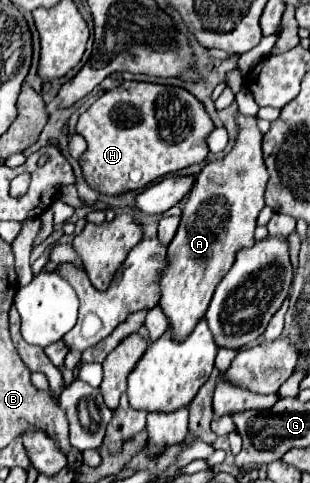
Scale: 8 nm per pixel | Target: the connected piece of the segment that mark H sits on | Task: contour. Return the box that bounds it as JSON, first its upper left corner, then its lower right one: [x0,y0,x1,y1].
[75,82,213,196]

